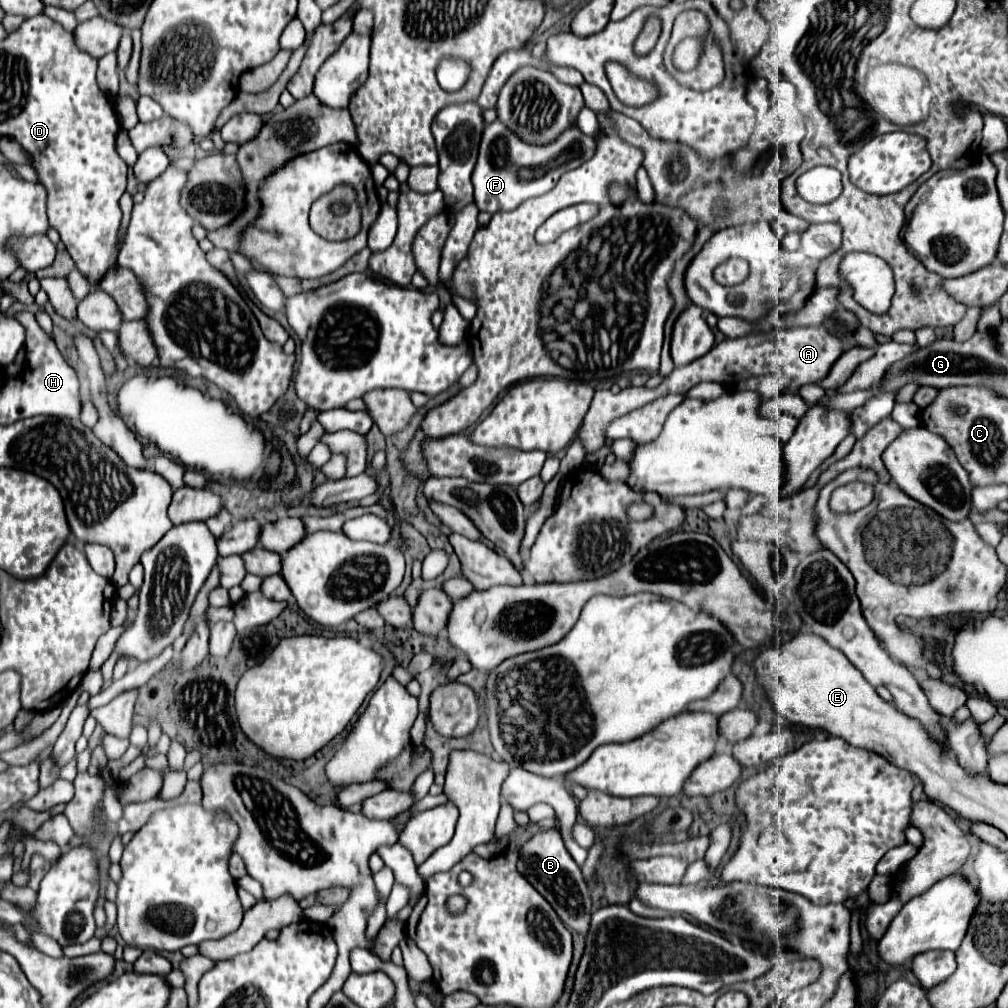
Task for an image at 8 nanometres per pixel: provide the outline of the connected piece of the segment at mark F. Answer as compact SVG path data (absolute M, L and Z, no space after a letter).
M496 119L494 123L486 125L486 131L482 135L478 163L472 175L474 201L480 211L488 213L516 209L526 199L540 197L554 189L554 185L566 171L580 167L594 155L594 147L594 139L584 135L578 127L568 127L552 143L536 145L522 141L500 119Z

